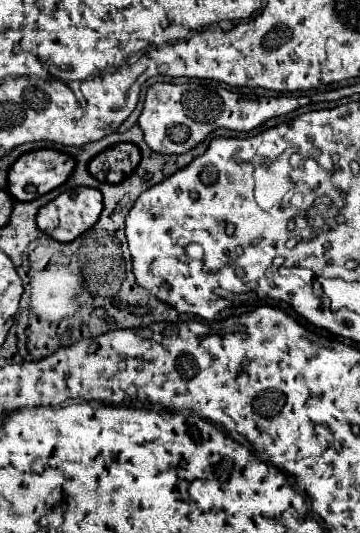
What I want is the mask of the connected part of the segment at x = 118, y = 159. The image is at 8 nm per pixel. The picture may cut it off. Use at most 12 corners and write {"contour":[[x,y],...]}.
{"contour":[[119,142],[97,154],[89,172],[99,182],[119,184],[133,174],[141,152]]}

